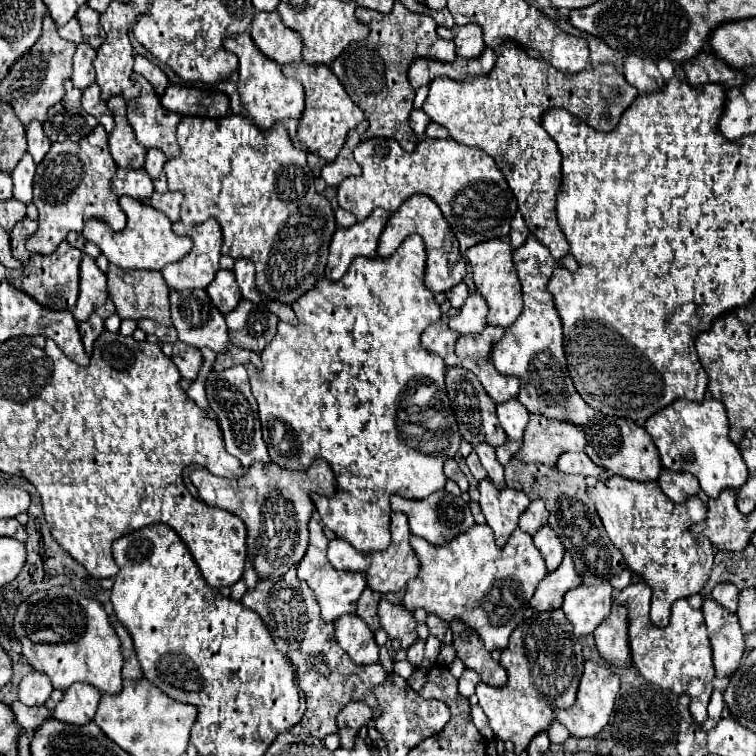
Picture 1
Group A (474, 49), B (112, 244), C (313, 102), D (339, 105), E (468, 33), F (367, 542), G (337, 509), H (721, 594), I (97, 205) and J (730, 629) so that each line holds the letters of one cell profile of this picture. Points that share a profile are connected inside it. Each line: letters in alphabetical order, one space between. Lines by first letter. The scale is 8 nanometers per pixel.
A E
B
C D
F G
H
I
J

